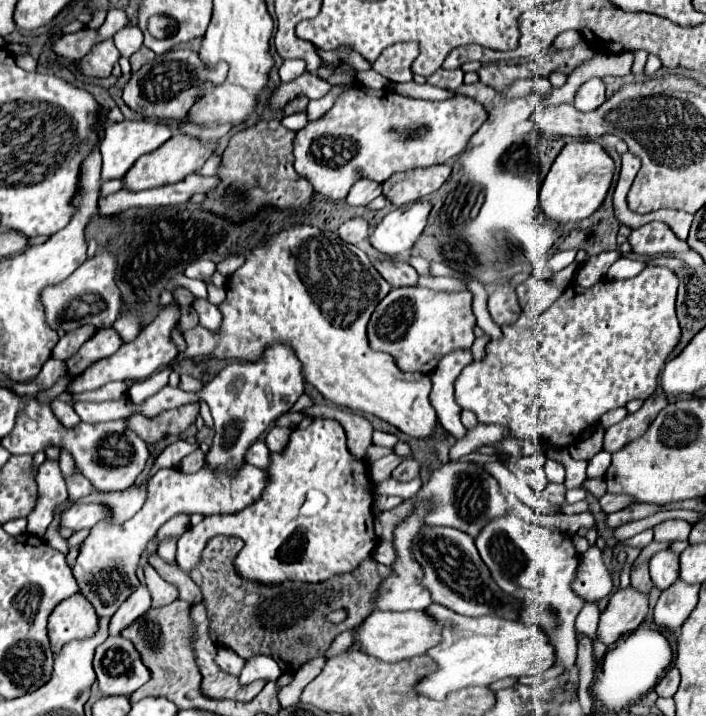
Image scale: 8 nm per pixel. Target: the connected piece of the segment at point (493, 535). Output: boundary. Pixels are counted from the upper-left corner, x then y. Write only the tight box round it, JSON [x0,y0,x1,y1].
[476,511,584,671]

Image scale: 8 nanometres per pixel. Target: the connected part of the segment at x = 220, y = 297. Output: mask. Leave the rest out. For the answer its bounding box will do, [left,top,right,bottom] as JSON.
[207,283,226,305]

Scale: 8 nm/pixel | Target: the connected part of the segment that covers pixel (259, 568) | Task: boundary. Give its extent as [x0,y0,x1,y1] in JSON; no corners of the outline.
[176,419,378,585]

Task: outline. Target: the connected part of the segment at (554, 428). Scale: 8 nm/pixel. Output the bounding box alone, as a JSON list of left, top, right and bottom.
[454,267,680,447]

